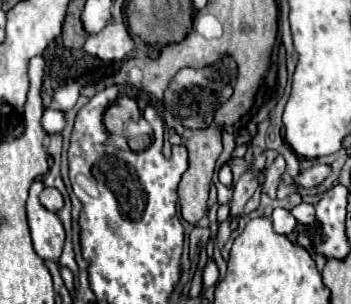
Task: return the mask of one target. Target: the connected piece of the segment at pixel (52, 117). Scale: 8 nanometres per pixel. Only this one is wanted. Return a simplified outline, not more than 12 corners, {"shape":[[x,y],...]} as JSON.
{"shape":[[45,109],[41,125],[47,133],[61,133],[65,115]]}

